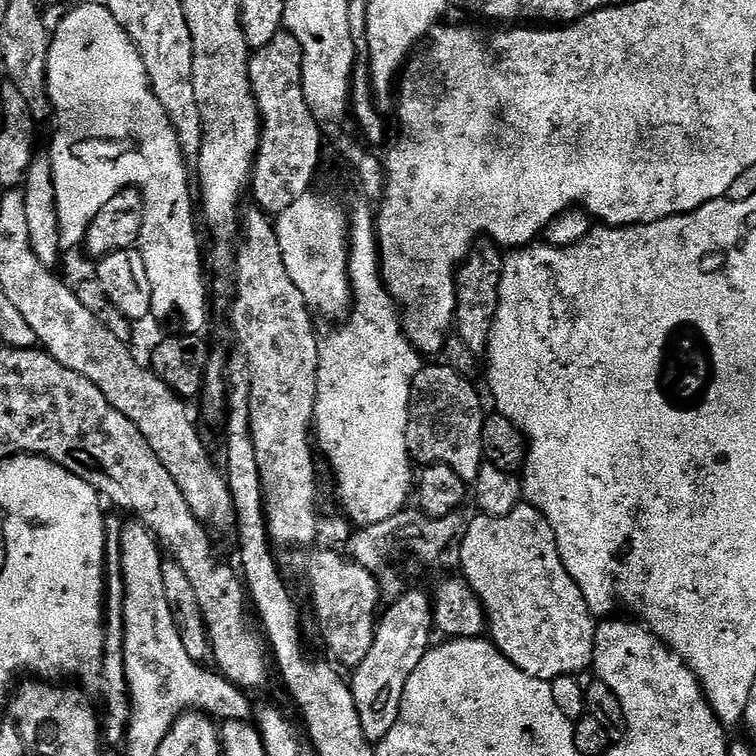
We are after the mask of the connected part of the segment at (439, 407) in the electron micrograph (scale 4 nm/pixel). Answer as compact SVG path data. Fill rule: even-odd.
M444 364L421 367L412 380L408 403L408 451L412 453L413 461L421 465L445 464L466 482L475 481L481 464L485 463L482 450L485 419L486 411L470 381L463 380Z

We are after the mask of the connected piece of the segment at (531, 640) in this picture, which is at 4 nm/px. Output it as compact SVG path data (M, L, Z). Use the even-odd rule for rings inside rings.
M521 502L506 516L476 516L470 518L468 530L458 544L460 572L487 611L491 643L512 664L540 680L551 682L556 677L588 670L594 660L597 623L558 554L557 538L549 520L527 502Z

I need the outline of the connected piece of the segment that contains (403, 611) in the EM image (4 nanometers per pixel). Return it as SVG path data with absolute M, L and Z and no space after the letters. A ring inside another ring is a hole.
M407 592L396 596L389 603L392 605L389 608L387 605L383 609L376 625L374 642L366 654L366 658L355 665L356 673L350 676L354 706L358 706L358 722L362 722L362 734L366 734L366 738L373 746L384 740L386 734L390 734L390 730L394 730L394 722L398 722L400 703L402 702L402 694L406 690L406 682L410 678L410 674L414 674L418 662L422 662L422 658L427 654L430 647L428 639L434 636L433 597L428 592L427 594Z

